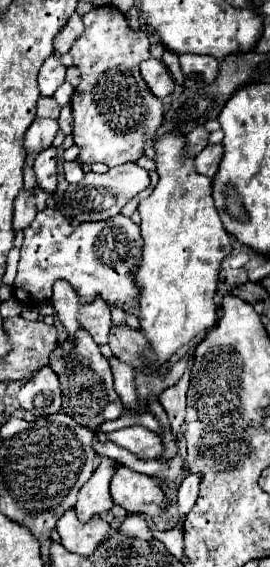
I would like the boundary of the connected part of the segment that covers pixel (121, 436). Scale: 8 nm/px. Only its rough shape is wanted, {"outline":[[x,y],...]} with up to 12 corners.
{"outline":[[144,426],[110,432],[108,440],[140,460],[164,456],[162,438]]}

